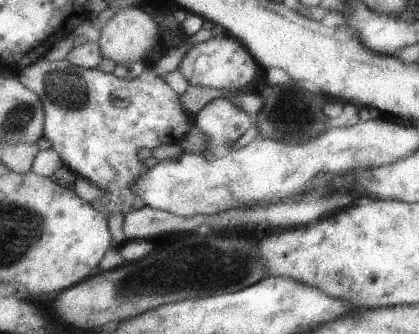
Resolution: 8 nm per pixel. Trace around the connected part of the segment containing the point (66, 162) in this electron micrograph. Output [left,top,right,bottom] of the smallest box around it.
[16,58,195,218]

